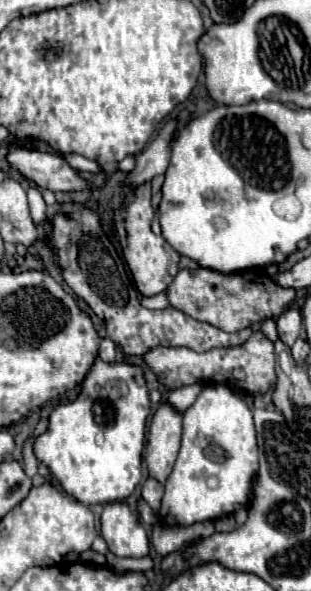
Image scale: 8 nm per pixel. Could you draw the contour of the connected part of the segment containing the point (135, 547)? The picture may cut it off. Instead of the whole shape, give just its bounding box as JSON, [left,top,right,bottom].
[101,503,149,557]

